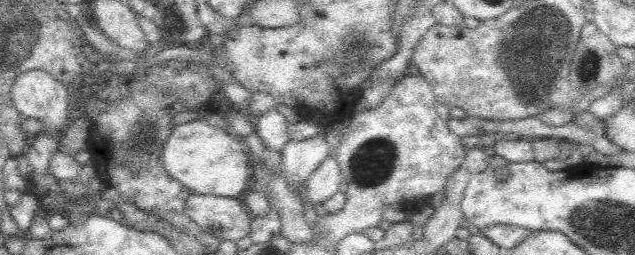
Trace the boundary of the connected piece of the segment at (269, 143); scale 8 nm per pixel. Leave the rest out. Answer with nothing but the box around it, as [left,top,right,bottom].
[255,107,291,151]

